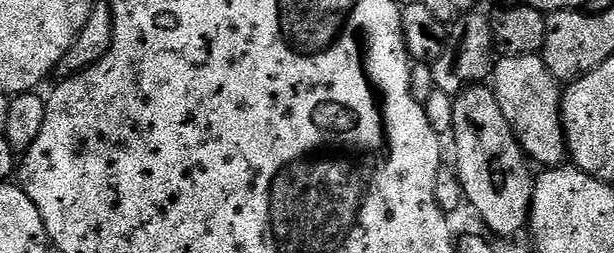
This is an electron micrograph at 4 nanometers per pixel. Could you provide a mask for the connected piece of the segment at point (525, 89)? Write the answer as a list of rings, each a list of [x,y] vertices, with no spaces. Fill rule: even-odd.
[[[502,55],[491,68],[491,87],[511,126],[521,151],[534,165],[561,166],[566,163],[565,124],[561,120],[562,85],[547,70],[540,55]],[[501,60],[501,61],[500,61]],[[493,80],[493,81],[492,81]],[[534,160],[534,161],[533,161]]]

